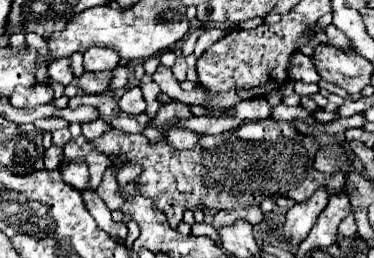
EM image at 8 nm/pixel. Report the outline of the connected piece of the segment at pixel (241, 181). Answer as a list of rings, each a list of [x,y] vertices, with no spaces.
[[[171,100],[161,104],[157,116],[153,118],[153,126],[163,132],[163,140],[149,142],[143,134],[125,134],[119,130],[107,130],[95,140],[87,140],[83,134],[73,138],[63,154],[67,158],[85,158],[89,152],[105,154],[111,160],[111,168],[115,162],[123,160],[125,164],[135,162],[143,168],[137,178],[139,194],[151,198],[155,206],[167,216],[171,228],[177,228],[185,210],[195,210],[197,206],[209,210],[231,210],[259,206],[263,200],[275,200],[279,196],[293,198],[297,202],[309,200],[315,188],[329,188],[329,196],[339,196],[343,190],[343,174],[321,174],[313,168],[313,156],[319,150],[319,144],[311,136],[299,134],[289,122],[275,122],[271,118],[253,122],[245,120],[237,130],[229,130],[217,136],[201,136],[199,144],[191,150],[179,152],[167,144],[167,132],[173,128],[171,120],[191,118],[191,106]]]

